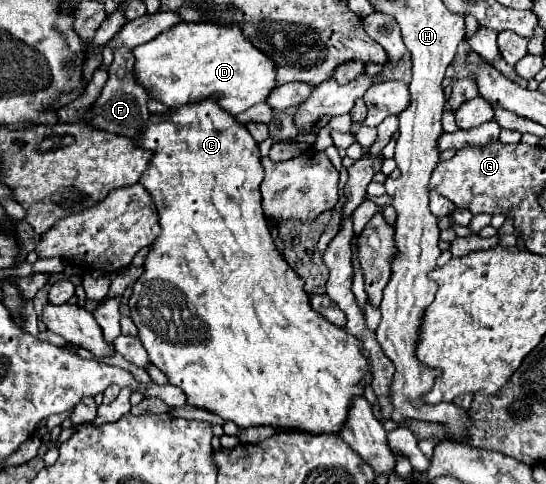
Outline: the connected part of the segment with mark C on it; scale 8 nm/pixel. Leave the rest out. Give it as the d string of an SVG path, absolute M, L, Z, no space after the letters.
M200 102L200 106L184 106L184 110L170 110L166 114L166 124L154 124L160 118L164 116L152 114L152 118L148 120L148 126L138 138L138 144L154 152L150 170L142 174L140 184L150 192L156 204L162 232L150 246L150 252L144 262L144 274L136 280L132 298L128 302L130 318L134 320L138 328L138 338L142 346L146 348L150 362L166 374L172 386L178 386L184 390L188 404L214 412L222 416L224 420L236 422L242 428L282 426L282 428L310 432L310 434L322 434L322 432L336 434L340 426L344 424L352 398L362 394L364 386L370 384L372 380L370 362L362 350L360 340L350 336L344 328L336 328L334 324L328 324L326 318L322 318L320 314L316 314L316 310L312 310L308 294L304 292L304 280L278 254L272 242L270 230L268 230L266 216L262 212L262 202L260 202L260 182L264 178L264 168L260 164L260 150L258 150L256 140L250 136L246 126L236 122L234 116L224 114L224 110L216 106L216 102Z

